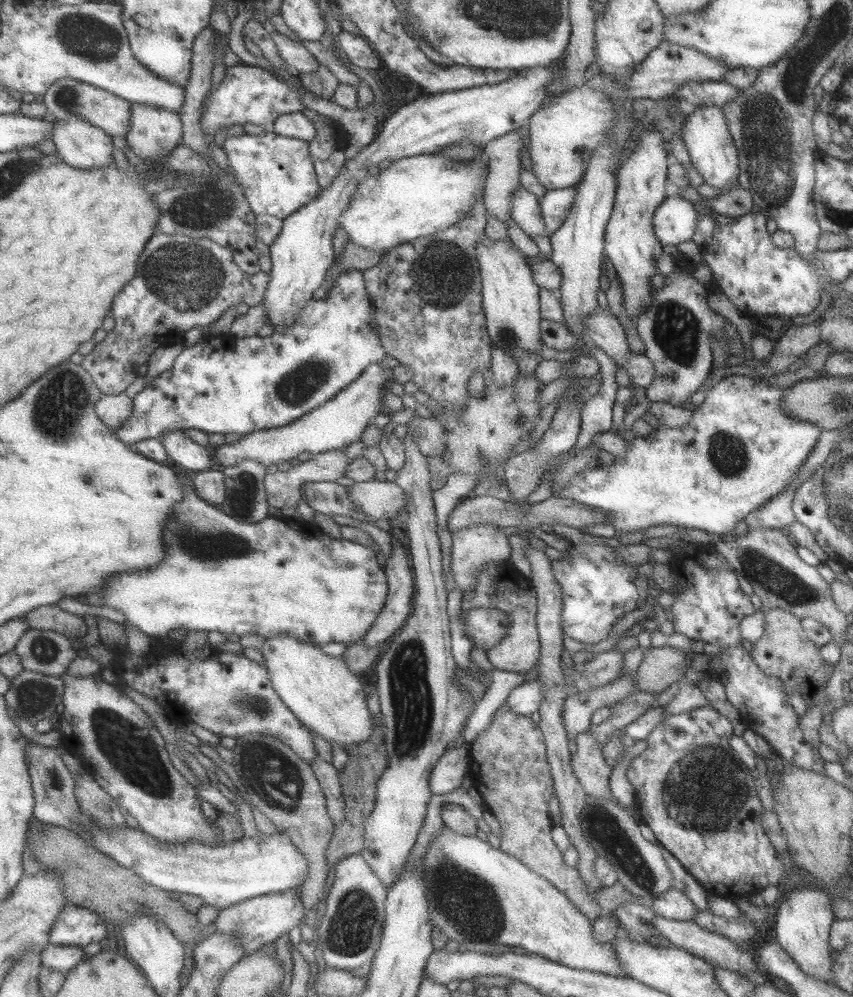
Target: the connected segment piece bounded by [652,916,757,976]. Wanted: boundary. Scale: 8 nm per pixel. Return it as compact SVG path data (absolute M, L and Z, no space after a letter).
M654 916L652 924L655 930L661 934L661 937L668 940L669 944L690 952L693 956L705 960L707 964L713 967L718 966L739 973L741 976L746 976L750 971L757 970L752 952L745 949L741 950L740 946L733 944L729 938L715 932L709 932L709 930L703 930L692 921L668 920L661 916Z

